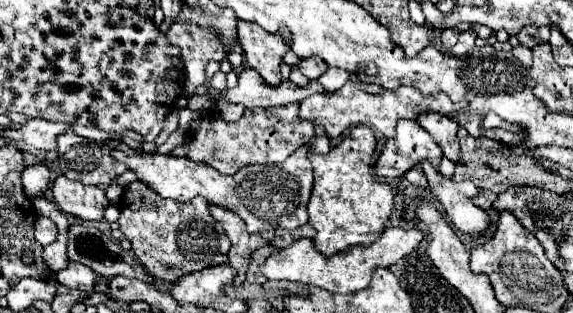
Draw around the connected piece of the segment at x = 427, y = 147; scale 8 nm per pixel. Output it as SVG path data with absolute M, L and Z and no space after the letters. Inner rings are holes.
M399 120L397 136L389 138L375 162L377 176L397 178L403 176L411 166L429 160L439 168L443 150L435 140L419 126L417 120Z

